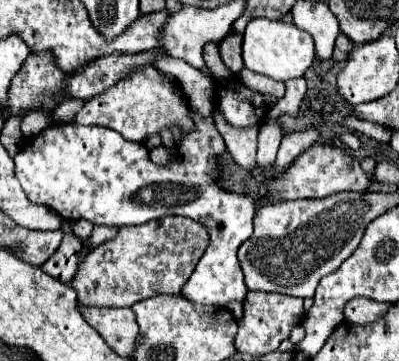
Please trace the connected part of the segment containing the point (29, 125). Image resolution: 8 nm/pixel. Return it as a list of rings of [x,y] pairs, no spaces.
[[[34,111],[30,113],[26,119],[22,119],[22,133],[24,137],[32,137],[36,133],[40,133],[44,127],[50,125],[52,119],[52,111]]]

